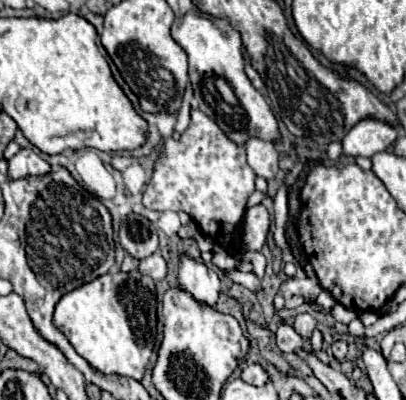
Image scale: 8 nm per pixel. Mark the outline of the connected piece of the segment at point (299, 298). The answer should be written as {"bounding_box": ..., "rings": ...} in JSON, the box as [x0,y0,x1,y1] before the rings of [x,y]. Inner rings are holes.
{"bounding_box":[280,279,322,307],"rings":[[[288,279],[288,283],[282,283],[280,293],[286,299],[286,307],[296,307],[306,303],[306,299],[316,299],[320,295],[322,287],[316,279]]]}

